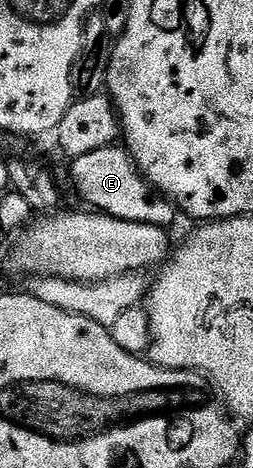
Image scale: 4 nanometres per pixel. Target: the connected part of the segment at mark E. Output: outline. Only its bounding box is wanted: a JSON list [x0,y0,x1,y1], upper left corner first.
[72,147,179,227]

